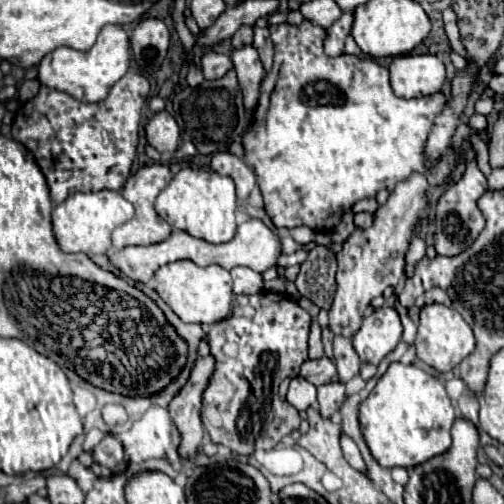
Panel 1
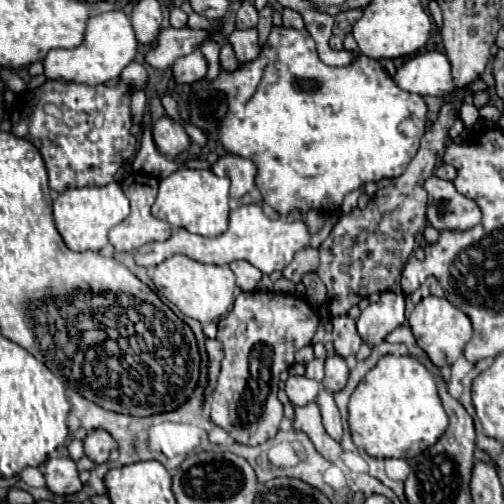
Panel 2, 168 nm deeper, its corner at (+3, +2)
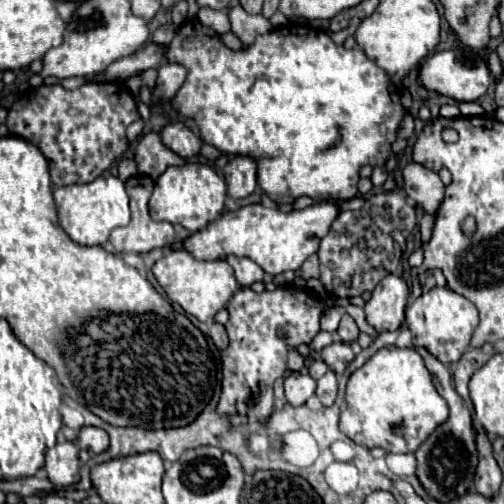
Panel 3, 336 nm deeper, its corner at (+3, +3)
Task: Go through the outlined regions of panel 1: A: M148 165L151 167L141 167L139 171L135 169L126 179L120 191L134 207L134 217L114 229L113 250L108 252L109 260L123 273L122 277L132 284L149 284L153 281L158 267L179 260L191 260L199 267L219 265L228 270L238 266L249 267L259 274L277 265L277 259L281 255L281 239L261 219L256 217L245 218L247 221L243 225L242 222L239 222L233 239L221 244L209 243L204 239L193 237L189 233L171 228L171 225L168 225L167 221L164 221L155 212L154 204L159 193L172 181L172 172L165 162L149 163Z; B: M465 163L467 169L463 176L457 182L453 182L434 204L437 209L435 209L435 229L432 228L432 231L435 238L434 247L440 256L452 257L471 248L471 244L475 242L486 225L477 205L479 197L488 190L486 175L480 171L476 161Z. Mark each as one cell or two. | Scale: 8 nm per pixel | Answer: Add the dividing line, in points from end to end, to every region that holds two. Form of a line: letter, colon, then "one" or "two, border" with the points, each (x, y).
A: two, border (173, 229), (170, 235), (160, 242), (145, 245), (128, 245), (113, 250)
B: one

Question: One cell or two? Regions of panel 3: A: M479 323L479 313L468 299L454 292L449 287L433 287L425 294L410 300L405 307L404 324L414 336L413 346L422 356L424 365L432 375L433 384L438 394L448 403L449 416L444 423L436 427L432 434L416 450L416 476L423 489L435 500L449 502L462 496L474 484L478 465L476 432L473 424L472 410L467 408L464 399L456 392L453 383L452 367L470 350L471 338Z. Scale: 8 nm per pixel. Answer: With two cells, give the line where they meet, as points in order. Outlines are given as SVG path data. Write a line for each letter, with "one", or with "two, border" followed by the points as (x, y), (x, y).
A: two, border (417, 349), (420, 346), (425, 348), (440, 361), (450, 366)

